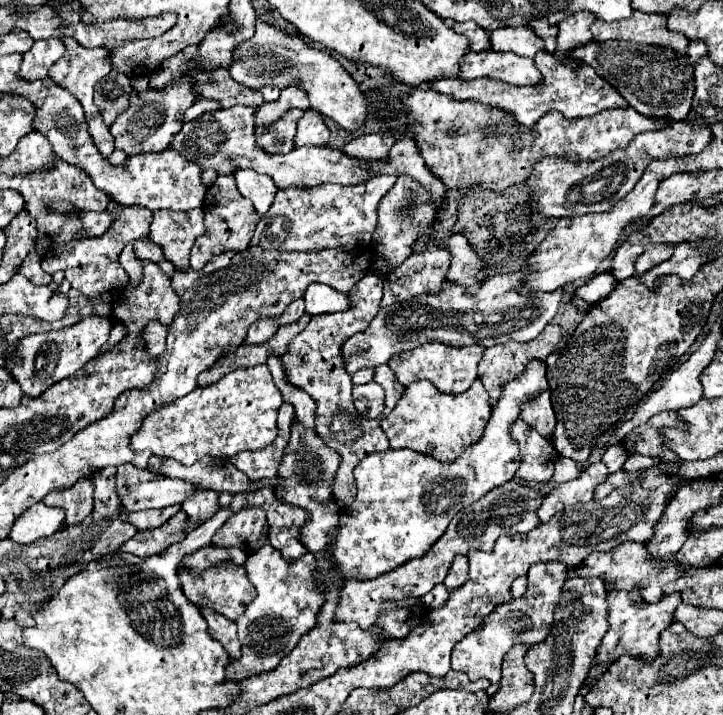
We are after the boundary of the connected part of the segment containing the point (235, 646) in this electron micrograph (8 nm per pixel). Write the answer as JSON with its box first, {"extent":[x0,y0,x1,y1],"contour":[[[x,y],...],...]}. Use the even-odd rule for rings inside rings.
{"extent":[199,608,241,658],"contour":[[[201,608],[199,612],[209,624],[209,636],[213,640],[221,642],[221,646],[227,650],[227,654],[231,658],[237,658],[241,654],[241,644],[237,640],[237,626],[235,626],[235,622],[225,620],[225,616],[219,616],[219,612],[215,612],[213,608]]]}

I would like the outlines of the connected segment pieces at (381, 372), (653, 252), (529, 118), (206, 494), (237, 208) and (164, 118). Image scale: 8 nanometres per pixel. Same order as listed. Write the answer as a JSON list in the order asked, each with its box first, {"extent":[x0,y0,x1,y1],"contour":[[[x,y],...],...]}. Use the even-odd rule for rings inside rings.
[{"extent":[281,272,405,508],"contour":[[[367,272],[365,278],[361,278],[353,290],[351,290],[351,308],[343,310],[343,312],[333,312],[333,314],[317,314],[311,316],[311,322],[305,326],[303,332],[299,332],[287,346],[287,352],[281,356],[285,374],[289,378],[289,382],[293,386],[303,388],[317,404],[317,412],[315,412],[315,430],[319,434],[319,438],[323,440],[323,444],[331,450],[335,450],[341,456],[341,464],[335,472],[331,490],[335,496],[335,502],[345,508],[355,500],[357,494],[357,486],[355,486],[355,478],[353,478],[353,468],[359,464],[359,460],[363,460],[367,454],[373,452],[383,452],[389,448],[389,440],[385,436],[385,432],[381,430],[381,420],[385,418],[385,414],[389,414],[397,400],[401,398],[405,386],[397,382],[397,378],[393,376],[391,368],[387,364],[381,364],[375,368],[373,380],[383,386],[385,390],[385,410],[379,416],[379,420],[365,420],[353,406],[353,382],[349,378],[349,372],[345,370],[345,360],[341,356],[341,346],[347,338],[351,338],[353,334],[365,330],[369,326],[369,322],[375,318],[377,310],[379,310],[379,302],[383,296],[383,280],[379,274],[375,272]]]},{"extent":[635,244,673,274],"contour":[[[649,244],[635,262],[635,274],[647,272],[649,268],[669,260],[671,254],[673,254],[673,244]]]},{"extent":[431,52,629,126],"contour":[[[537,52],[535,66],[545,76],[545,82],[539,88],[529,86],[513,86],[503,80],[489,80],[489,78],[475,78],[475,80],[461,80],[461,78],[447,78],[447,80],[435,80],[431,84],[433,90],[441,94],[449,94],[455,100],[477,100],[481,104],[489,104],[507,112],[513,112],[517,120],[525,126],[533,126],[545,112],[559,110],[565,114],[565,118],[581,118],[581,116],[593,116],[607,108],[625,108],[629,106],[625,98],[601,76],[595,74],[591,66],[581,66],[577,72],[567,68],[565,64],[559,64],[557,58],[549,52]]]},{"extent":[181,486,219,524],"contour":[[[195,486],[195,492],[185,500],[185,504],[181,508],[189,514],[191,520],[197,520],[201,524],[203,520],[209,520],[219,510],[217,492]]]},{"extent":[190,176,259,270],"contour":[[[219,176],[213,186],[207,188],[207,196],[205,196],[205,228],[207,234],[197,240],[195,246],[191,249],[190,267],[193,270],[201,270],[217,254],[223,252],[243,252],[249,246],[249,240],[255,232],[255,226],[259,222],[257,212],[253,212],[253,204],[249,204],[249,200],[245,200],[237,186],[235,186],[235,178],[233,176]]]},{"extent":[111,78,195,156],"contour":[[[189,78],[169,84],[169,88],[165,88],[165,92],[153,92],[153,88],[147,88],[145,92],[133,92],[133,96],[129,98],[129,108],[111,124],[115,148],[123,150],[127,156],[165,150],[169,146],[171,136],[181,130],[183,112],[193,102],[195,102],[195,94],[191,92]],[[141,106],[147,106],[147,110]]]}]

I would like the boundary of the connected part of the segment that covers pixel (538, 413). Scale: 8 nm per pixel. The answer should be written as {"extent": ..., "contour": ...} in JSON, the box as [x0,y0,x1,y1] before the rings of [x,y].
{"extent":[521,392,555,442],"contour":[[[541,392],[537,400],[529,400],[525,408],[521,410],[521,420],[525,420],[531,428],[535,428],[545,440],[553,442],[553,432],[555,432],[555,412],[551,406],[549,392]]]}

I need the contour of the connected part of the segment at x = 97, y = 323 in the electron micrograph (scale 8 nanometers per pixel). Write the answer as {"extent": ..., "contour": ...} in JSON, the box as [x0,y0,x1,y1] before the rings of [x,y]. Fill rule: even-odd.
{"extent":[9,316,111,396],"contour":[[[87,316],[73,326],[61,330],[49,330],[45,334],[31,334],[19,342],[15,358],[9,360],[9,368],[13,378],[19,382],[25,396],[39,396],[51,384],[71,376],[81,370],[87,360],[97,356],[99,348],[109,340],[111,332],[111,318],[109,316]]]}

